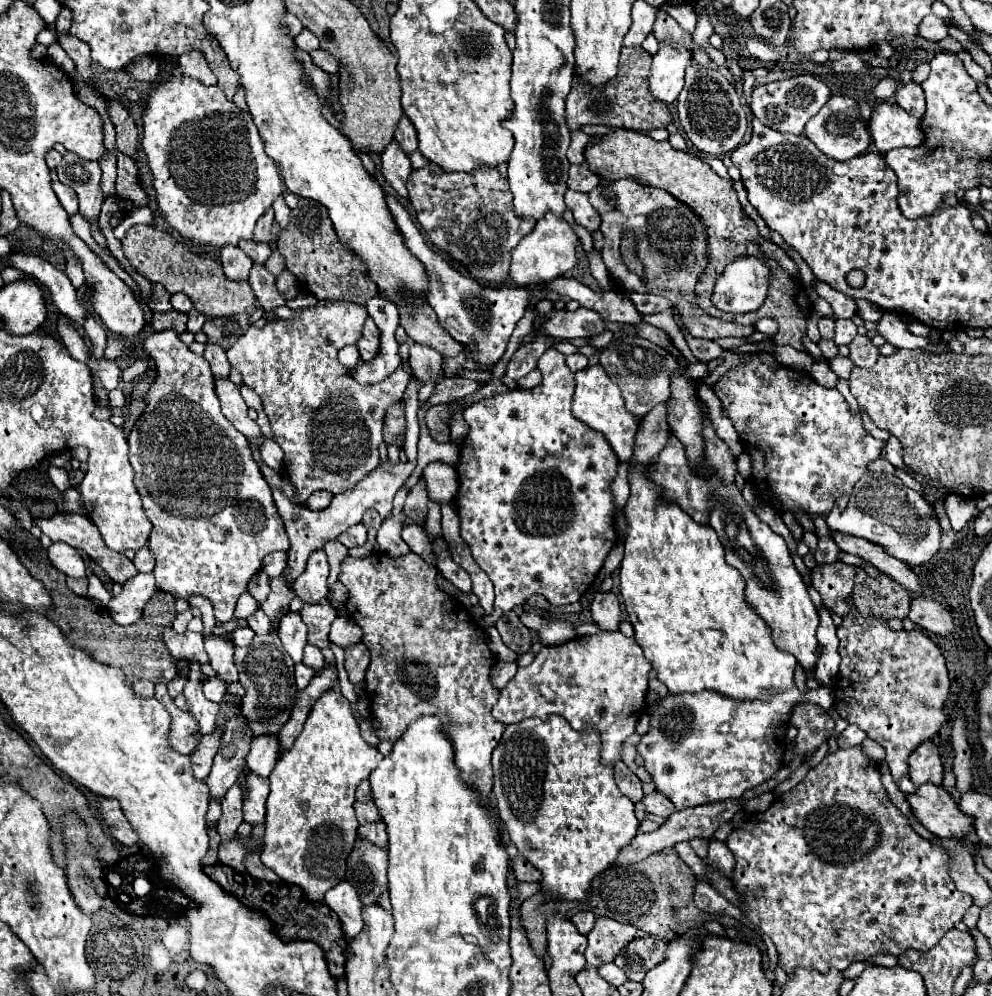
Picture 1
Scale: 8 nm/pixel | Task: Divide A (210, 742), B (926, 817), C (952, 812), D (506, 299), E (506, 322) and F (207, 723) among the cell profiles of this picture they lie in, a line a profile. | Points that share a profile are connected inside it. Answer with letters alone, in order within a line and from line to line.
A
B C
D E
F

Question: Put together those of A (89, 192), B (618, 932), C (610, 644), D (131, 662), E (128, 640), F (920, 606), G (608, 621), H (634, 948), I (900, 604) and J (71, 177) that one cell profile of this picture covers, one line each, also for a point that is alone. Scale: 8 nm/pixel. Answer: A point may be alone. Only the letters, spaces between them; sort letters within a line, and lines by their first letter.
A J
B
C
D E
F
G
H
I

